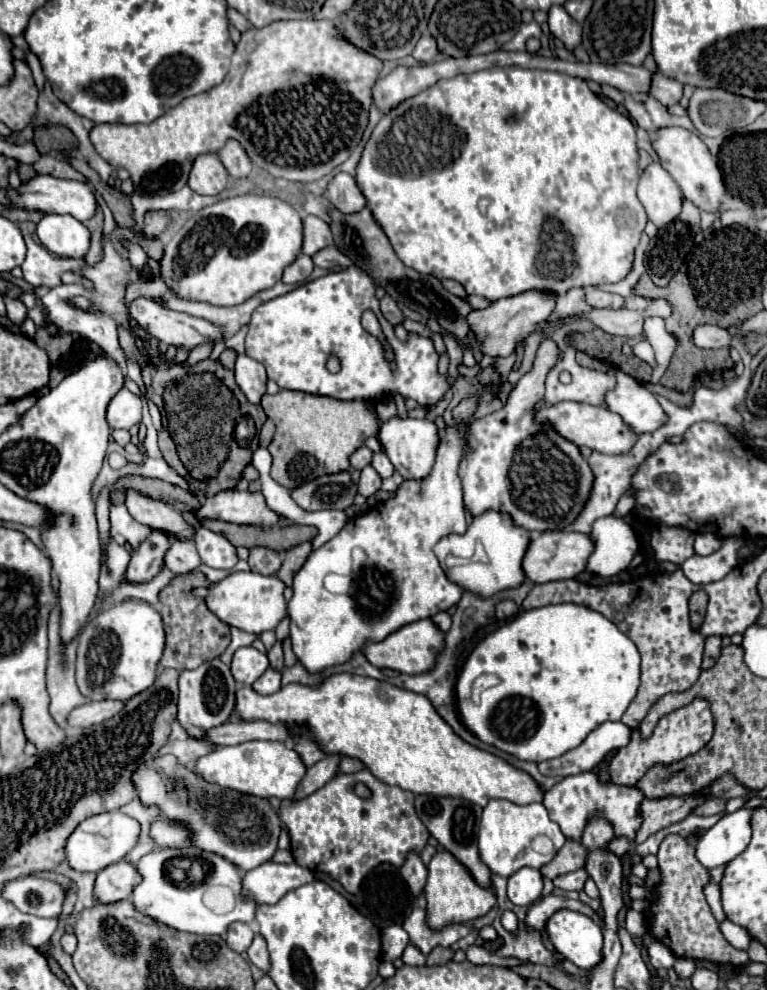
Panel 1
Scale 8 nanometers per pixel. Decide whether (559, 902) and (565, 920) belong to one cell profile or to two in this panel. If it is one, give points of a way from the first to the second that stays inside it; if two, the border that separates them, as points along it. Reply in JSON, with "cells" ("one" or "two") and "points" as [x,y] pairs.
{"cells":"two","points":[[544,928],[547,919],[553,913],[563,909],[576,910],[583,913],[583,915],[591,916],[602,926]]}

